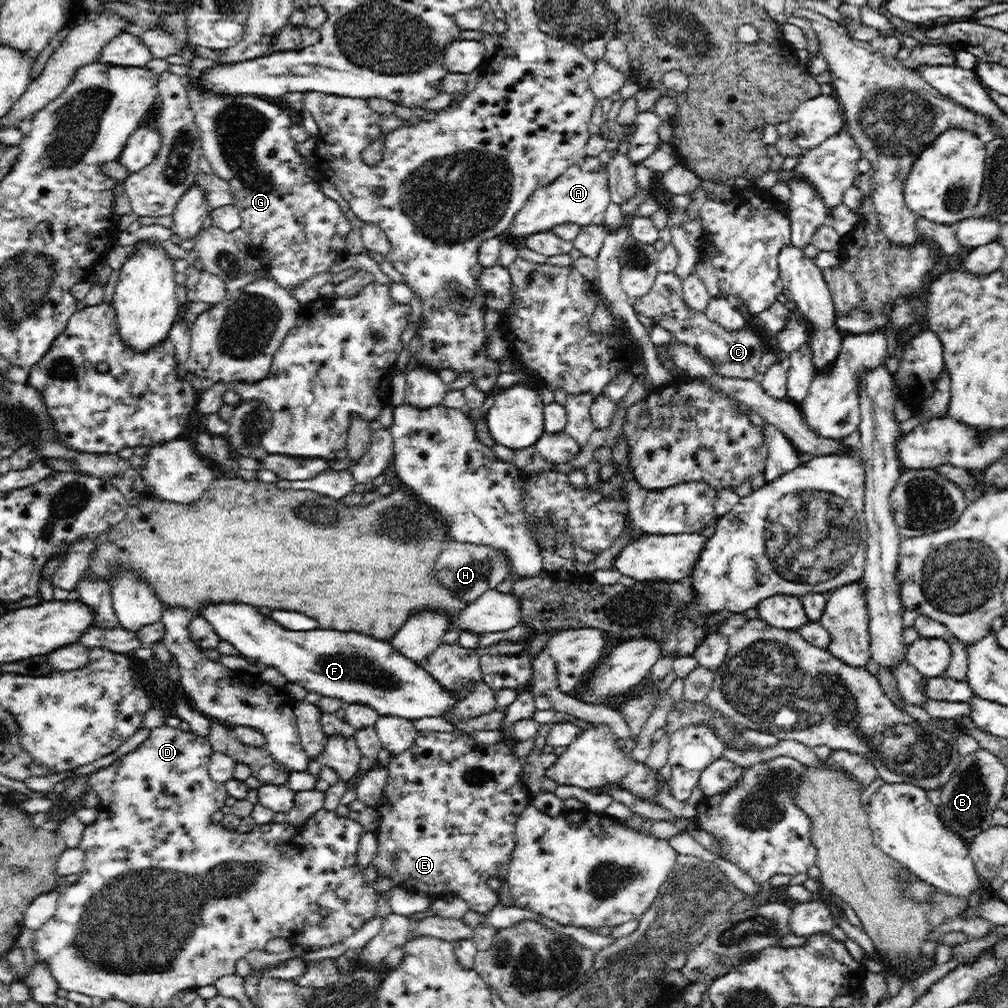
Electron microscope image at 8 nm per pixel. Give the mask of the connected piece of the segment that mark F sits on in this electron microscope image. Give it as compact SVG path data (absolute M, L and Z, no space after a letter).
M208 604L197 611L199 616L213 627L216 635L239 650L239 655L259 664L274 666L282 673L288 682L300 684L307 691L339 698L345 705L364 704L370 706L381 716L397 716L408 720L424 716L436 716L452 698L444 694L445 688L434 680L421 665L400 654L388 641L382 641L364 634L325 630L323 628L303 631L292 631L282 627L272 617L261 614L254 606L244 604Z

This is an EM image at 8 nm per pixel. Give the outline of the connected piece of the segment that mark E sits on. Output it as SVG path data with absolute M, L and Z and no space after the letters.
M422 730L417 734L412 748L404 750L402 754L392 755L392 760L388 763L386 767L388 770L388 782L381 802L376 807L380 812L380 822L378 822L378 827L374 831L377 836L377 855L373 858L372 863L376 868L377 876L390 879L394 887L413 890L418 893L423 892L432 898L440 898L446 893L452 894L466 900L472 911L488 913L488 910L498 905L498 893L494 889L490 889L486 882L492 877L502 876L502 878L506 878L511 854L516 844L516 821L531 802L532 794L526 790L526 786L522 782L522 770L524 768L520 764L520 758L517 758L512 753L512 748L509 748L504 742L493 745L480 744L473 740L471 736L465 736L464 734L457 736L455 732Z

